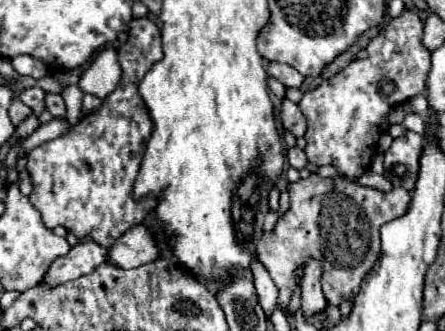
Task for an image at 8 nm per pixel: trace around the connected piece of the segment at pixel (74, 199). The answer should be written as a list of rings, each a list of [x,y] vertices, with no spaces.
[[[137,18],[129,22],[129,40],[119,48],[119,62],[123,68],[123,78],[119,86],[103,100],[101,108],[89,112],[77,126],[71,126],[63,136],[49,140],[33,148],[27,156],[27,170],[33,180],[33,192],[29,196],[31,204],[41,212],[43,224],[47,228],[63,226],[73,232],[77,238],[91,238],[97,244],[109,248],[125,230],[141,224],[145,216],[155,206],[155,196],[147,196],[141,202],[133,200],[133,182],[139,174],[141,158],[145,154],[145,142],[153,132],[153,122],[149,122],[149,110],[139,96],[139,82],[151,70],[155,62],[163,58],[161,50],[161,32],[157,24],[149,18]]]

